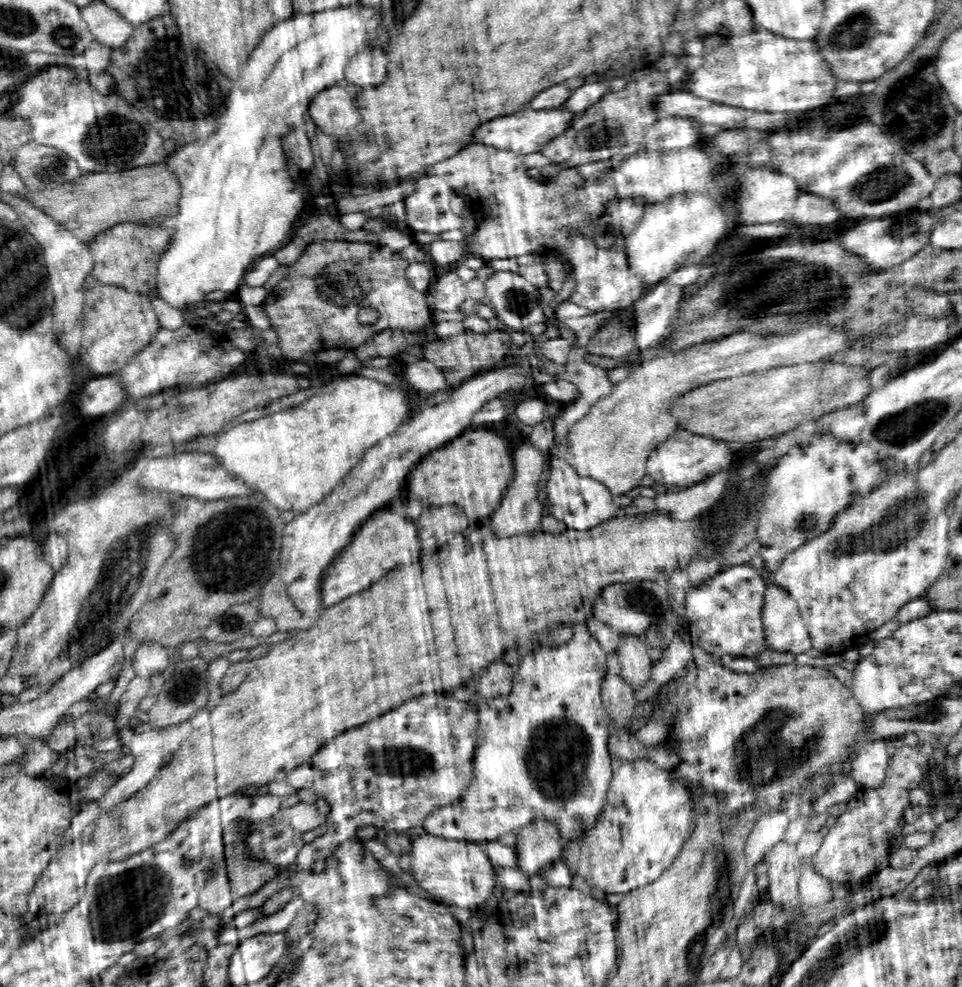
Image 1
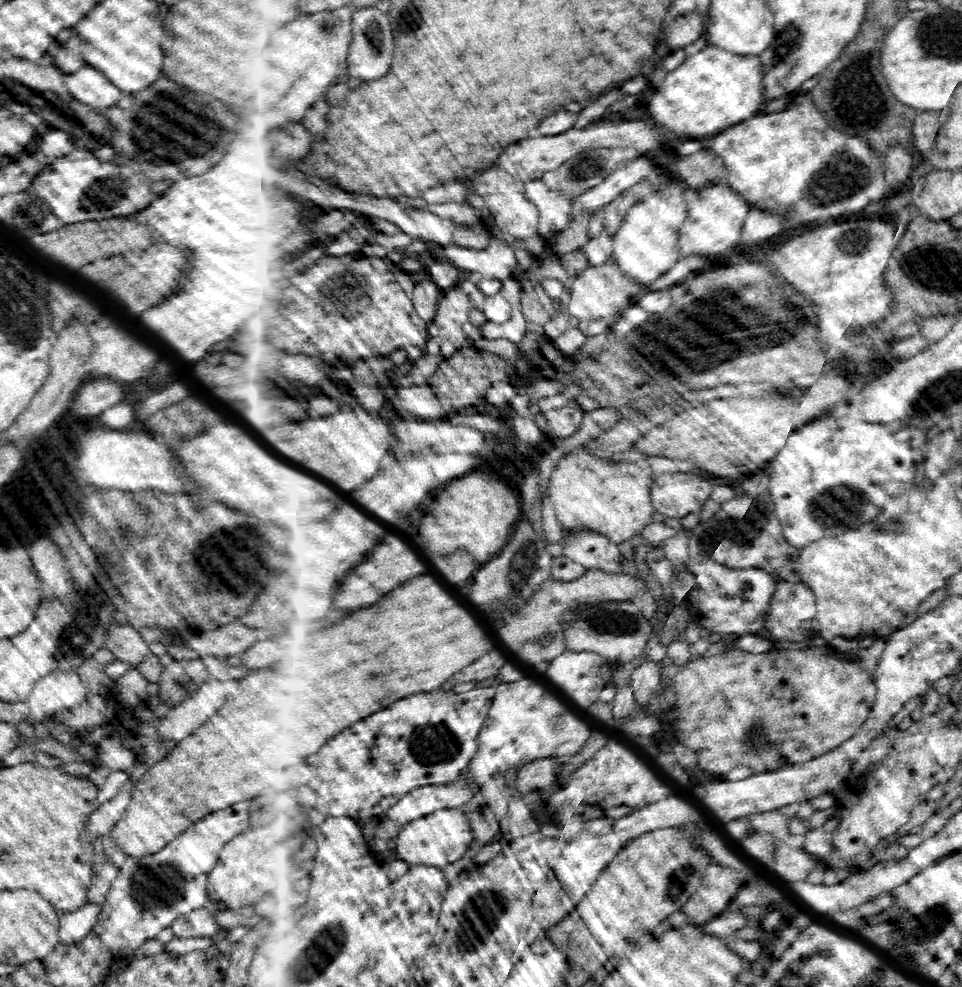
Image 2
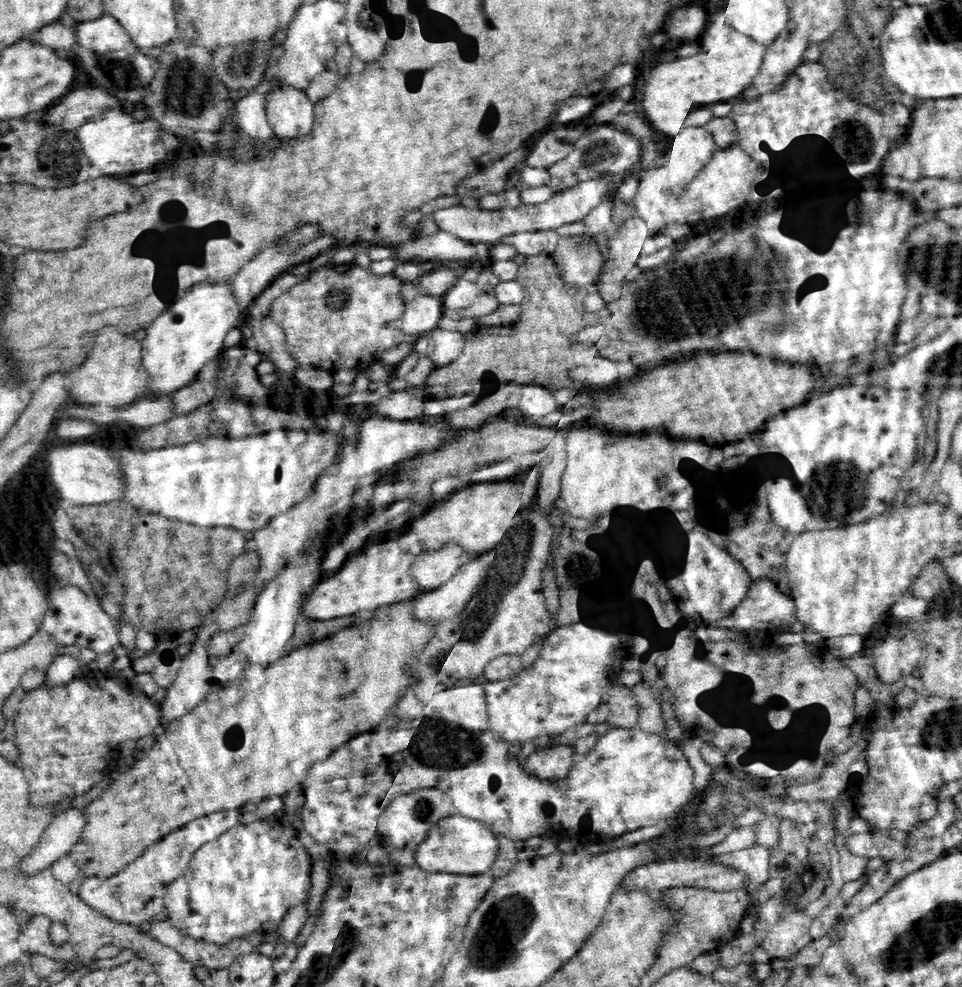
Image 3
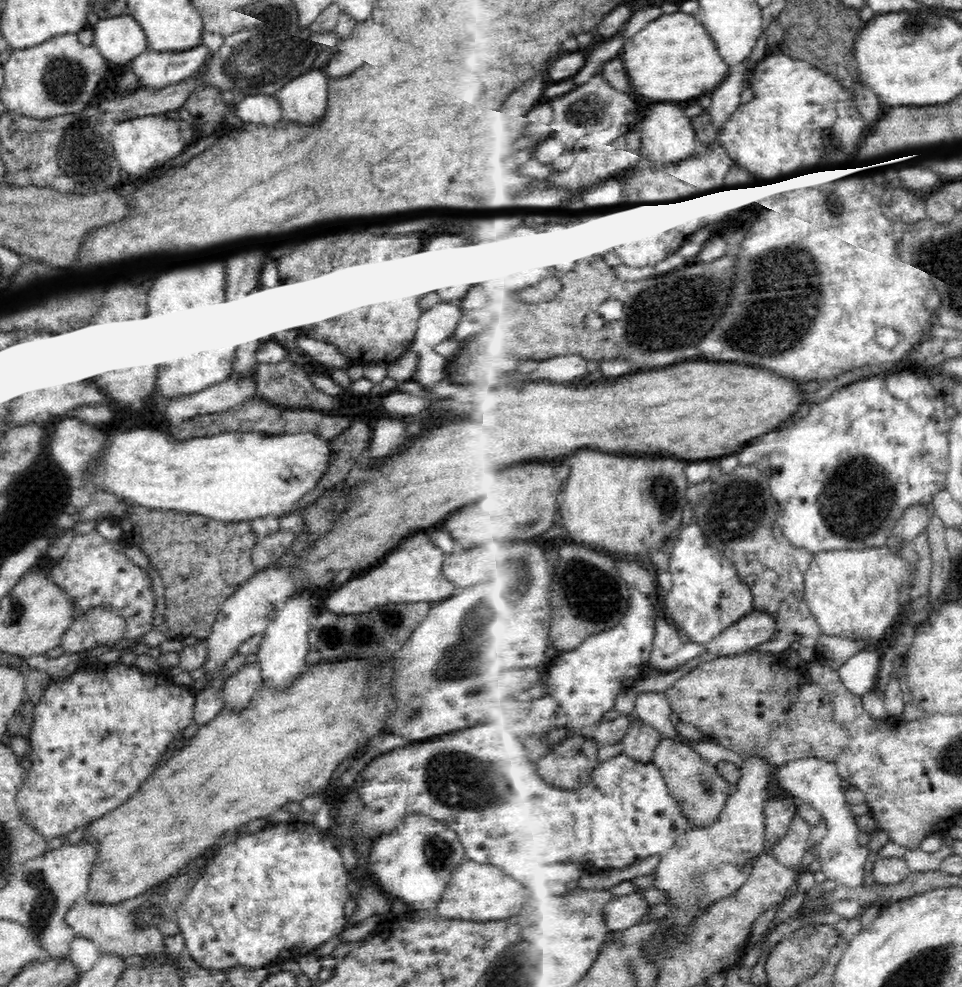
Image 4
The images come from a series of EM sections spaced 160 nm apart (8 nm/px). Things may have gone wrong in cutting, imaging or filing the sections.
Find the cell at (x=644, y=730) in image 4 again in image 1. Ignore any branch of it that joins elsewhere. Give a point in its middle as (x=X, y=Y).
(x=619, y=700)

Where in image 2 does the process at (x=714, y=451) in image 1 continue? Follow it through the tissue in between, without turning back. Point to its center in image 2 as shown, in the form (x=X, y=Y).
(x=678, y=494)

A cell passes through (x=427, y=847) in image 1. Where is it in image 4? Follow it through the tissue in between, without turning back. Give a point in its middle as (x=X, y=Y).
(x=481, y=893)

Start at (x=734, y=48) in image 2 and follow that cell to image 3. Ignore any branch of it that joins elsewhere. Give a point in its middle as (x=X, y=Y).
(x=754, y=8)

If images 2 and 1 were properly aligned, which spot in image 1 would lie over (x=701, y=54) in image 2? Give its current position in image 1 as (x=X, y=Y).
(x=739, y=38)

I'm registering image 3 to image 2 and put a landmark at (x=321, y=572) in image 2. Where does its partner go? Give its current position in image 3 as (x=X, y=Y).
(x=292, y=591)

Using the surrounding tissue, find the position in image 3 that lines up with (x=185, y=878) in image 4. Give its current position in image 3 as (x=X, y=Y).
(x=158, y=865)

